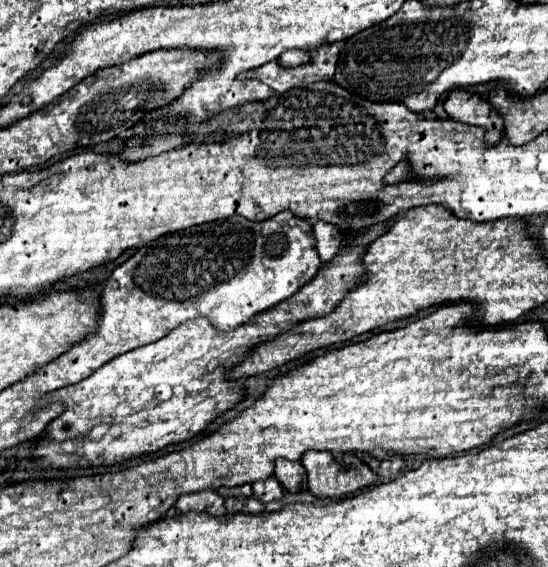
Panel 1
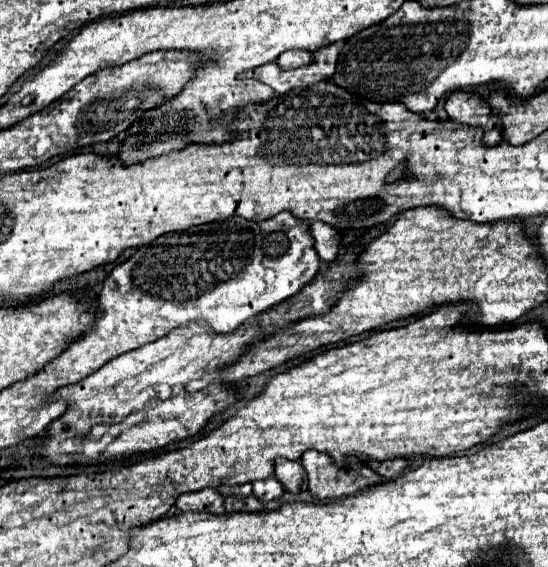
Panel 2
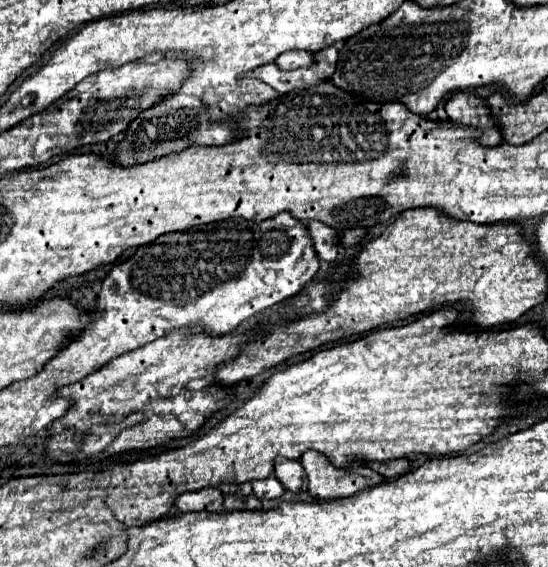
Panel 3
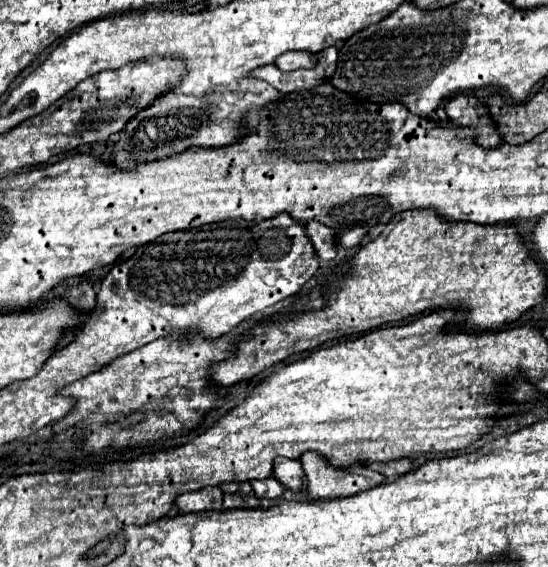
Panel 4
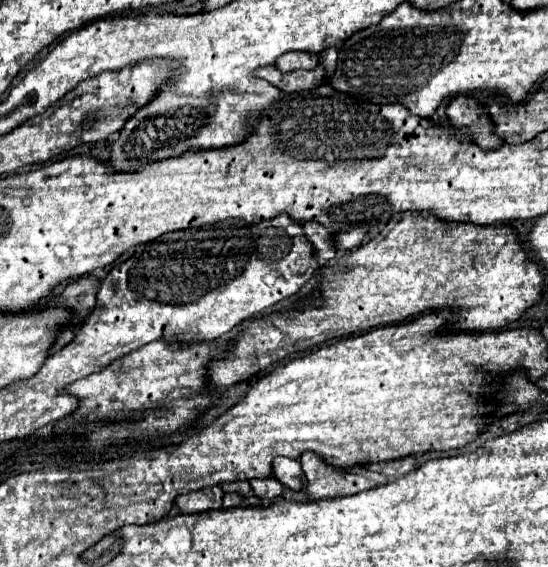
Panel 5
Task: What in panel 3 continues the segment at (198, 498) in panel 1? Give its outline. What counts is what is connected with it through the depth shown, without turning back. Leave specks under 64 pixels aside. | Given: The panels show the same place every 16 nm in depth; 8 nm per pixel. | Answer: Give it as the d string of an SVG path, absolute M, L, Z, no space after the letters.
M204 488L192 494L180 494L176 498L176 506L180 508L180 512L202 512L202 510L210 510L210 512L222 512L224 498L222 492L218 488Z

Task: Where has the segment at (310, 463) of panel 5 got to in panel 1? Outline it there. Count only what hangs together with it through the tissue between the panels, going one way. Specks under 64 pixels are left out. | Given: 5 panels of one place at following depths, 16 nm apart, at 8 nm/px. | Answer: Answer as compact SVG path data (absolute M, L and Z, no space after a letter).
M308 450L302 456L302 466L306 468L308 474L308 490L316 496L316 498L340 498L342 494L354 494L358 490L364 490L366 486L372 486L378 482L378 474L372 472L368 468L368 464L364 464L360 458L356 456L346 456L342 464L338 464L328 452L316 452L316 450Z

